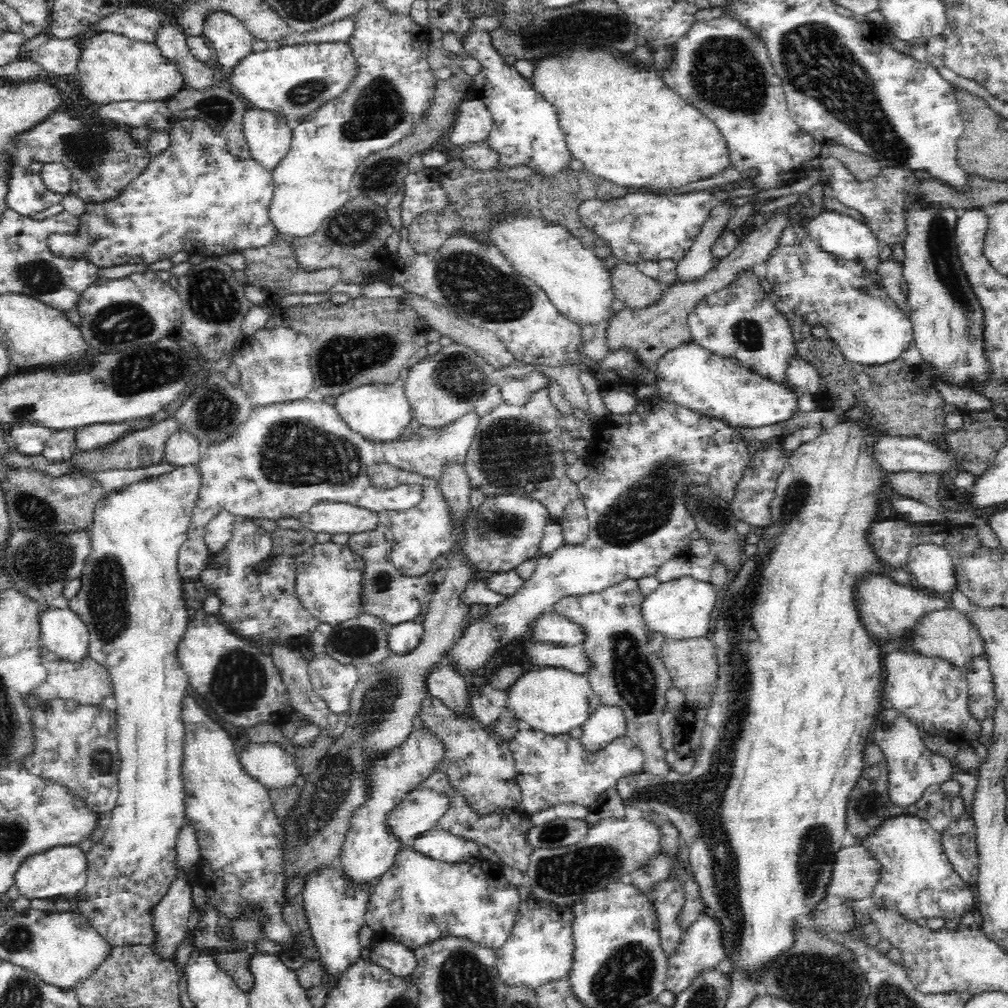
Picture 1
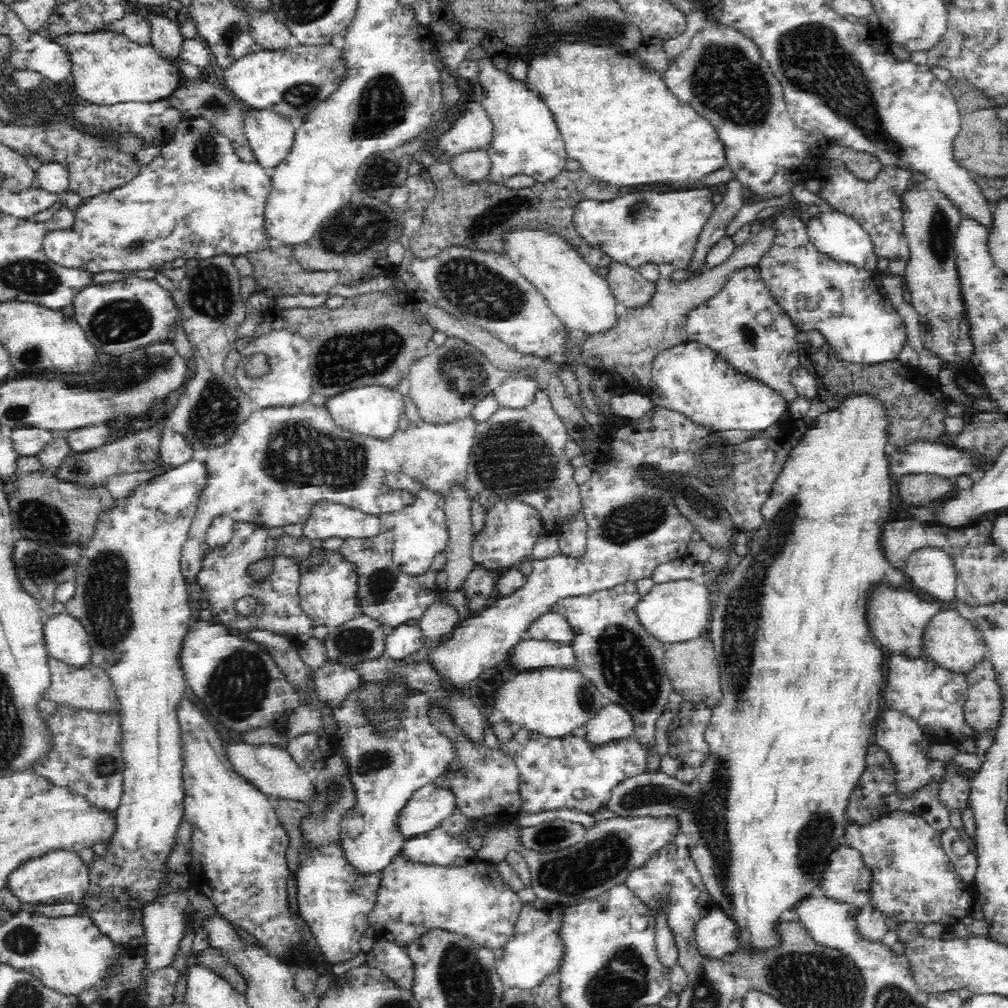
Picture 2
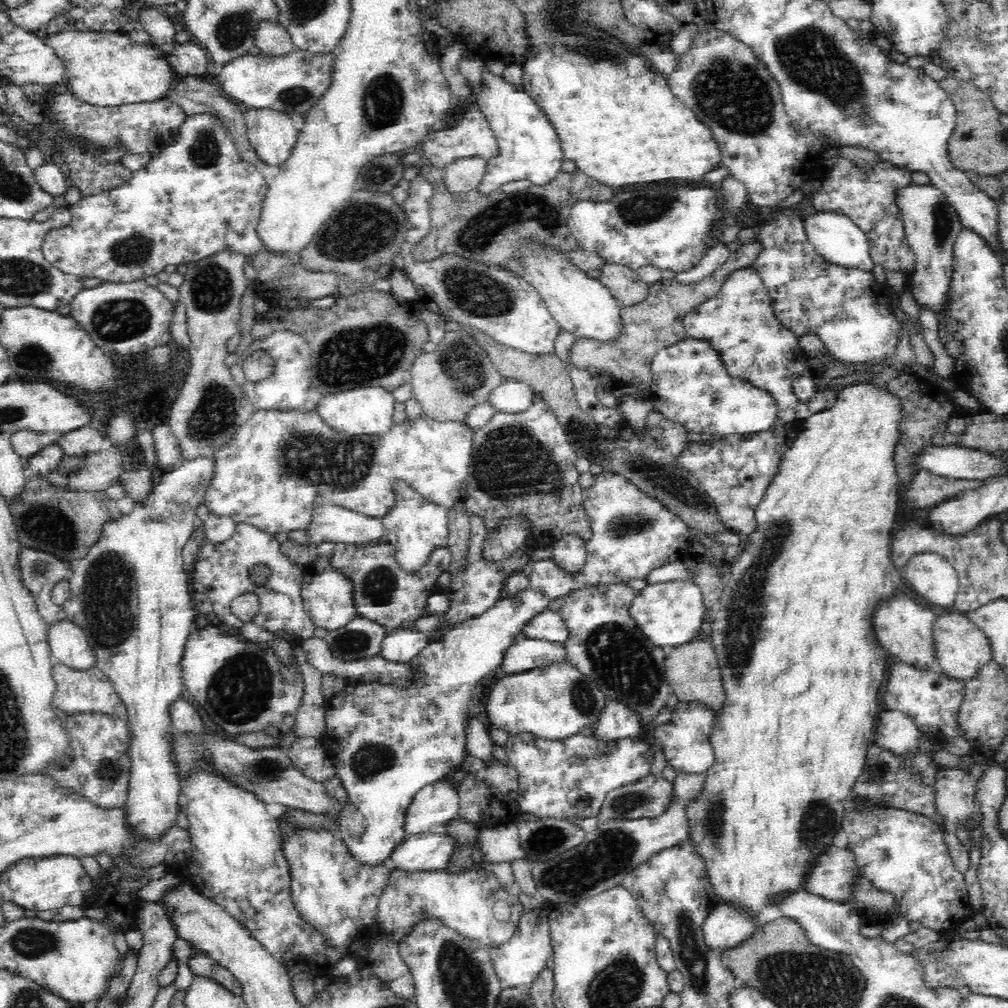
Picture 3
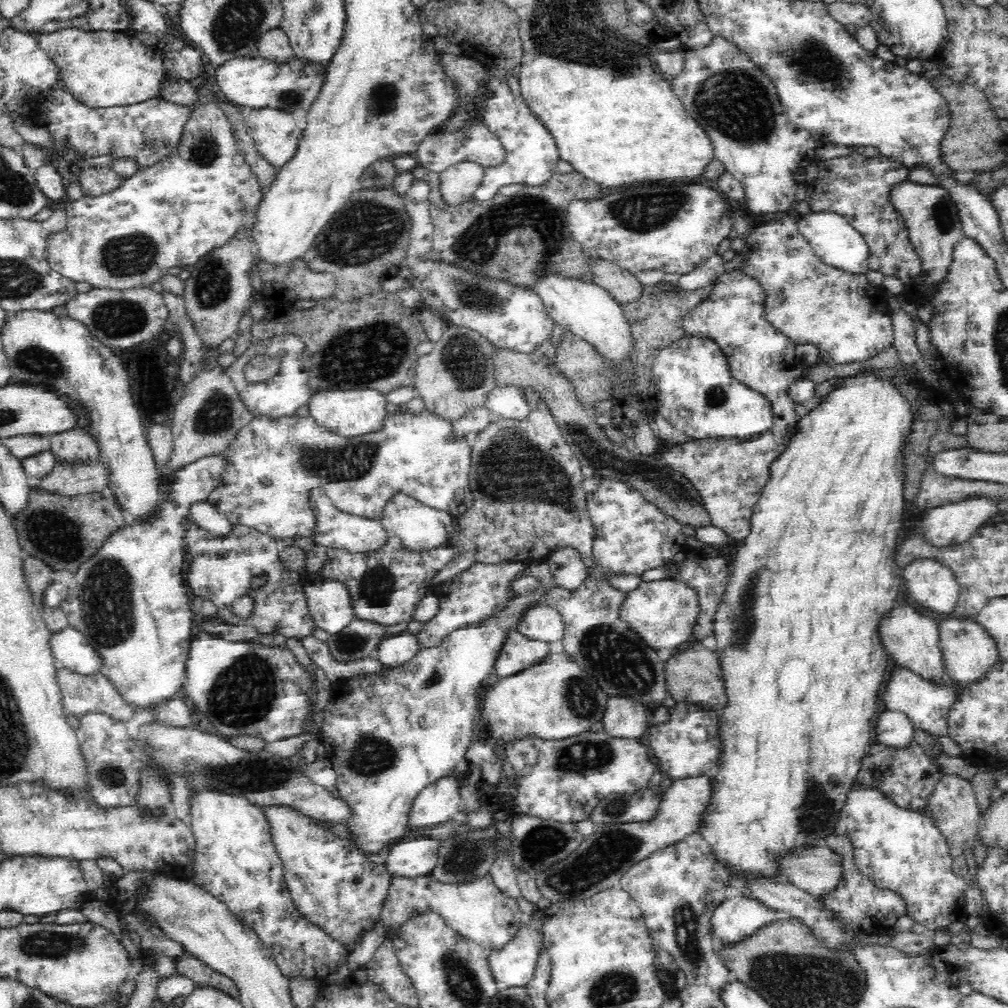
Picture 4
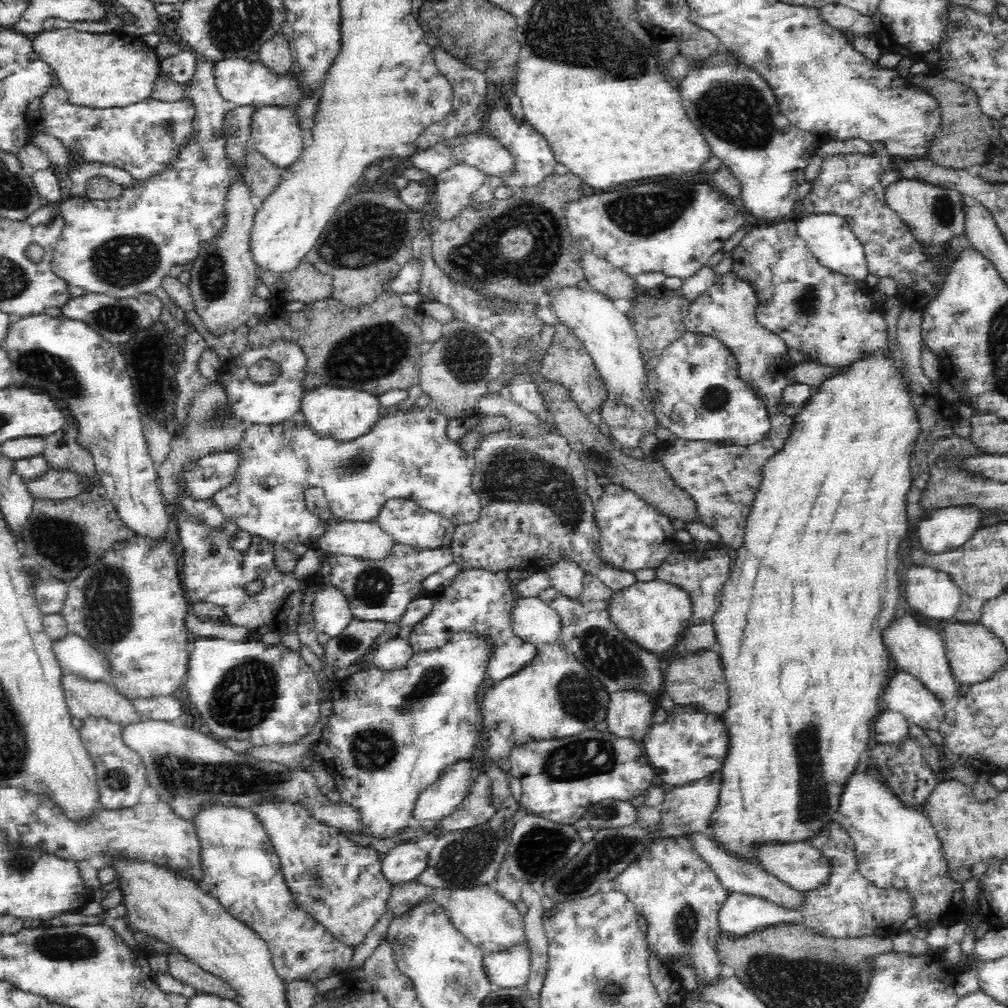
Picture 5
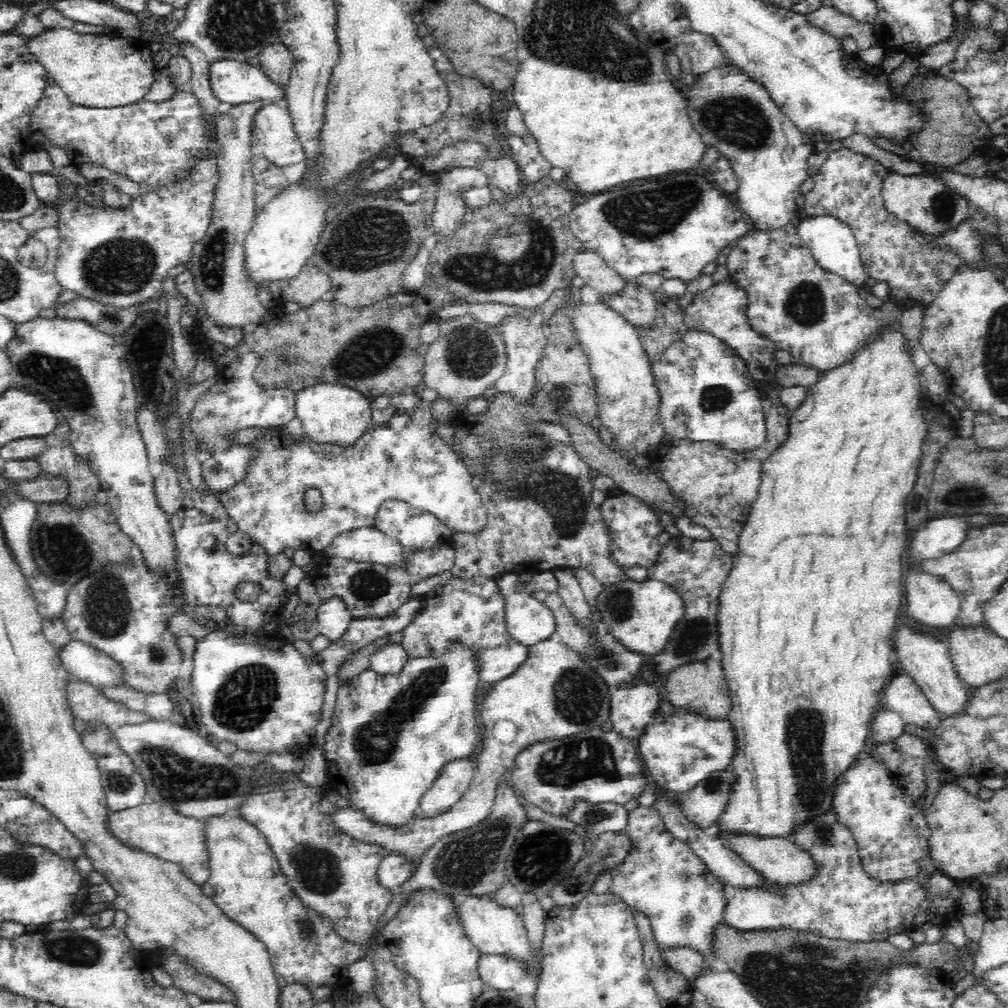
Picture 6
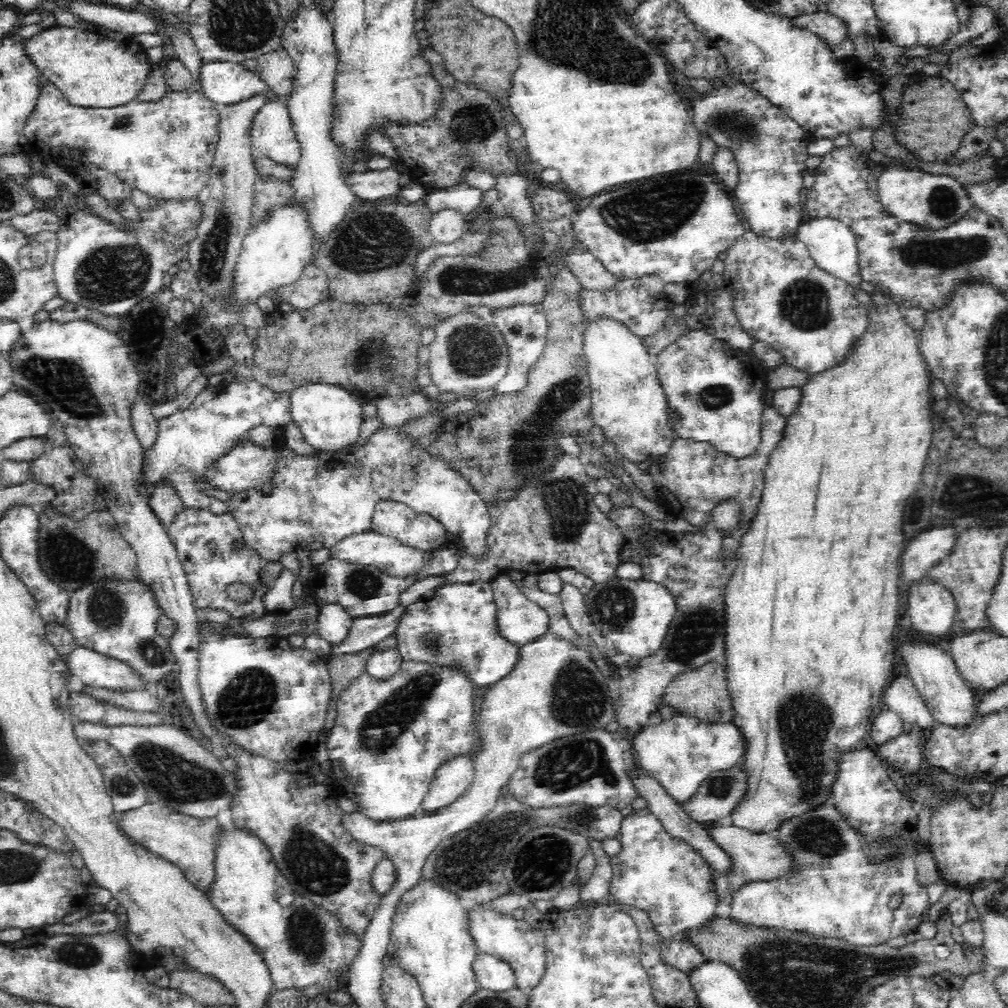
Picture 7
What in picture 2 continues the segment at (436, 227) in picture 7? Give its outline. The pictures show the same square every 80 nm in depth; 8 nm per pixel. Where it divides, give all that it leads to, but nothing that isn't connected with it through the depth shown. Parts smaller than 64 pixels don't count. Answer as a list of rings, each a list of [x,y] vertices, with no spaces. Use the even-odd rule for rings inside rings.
[[[467,150],[460,154],[451,156],[449,160],[452,171],[460,178],[469,178],[471,182],[482,180],[489,174],[492,166],[492,159],[487,150]]]

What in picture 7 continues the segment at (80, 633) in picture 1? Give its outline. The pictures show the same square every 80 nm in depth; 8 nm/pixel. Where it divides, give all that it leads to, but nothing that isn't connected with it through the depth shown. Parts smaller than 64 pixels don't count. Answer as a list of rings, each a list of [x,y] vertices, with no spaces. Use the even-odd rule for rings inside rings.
[[[75,644],[72,650],[66,656],[63,656],[63,659],[66,661],[66,667],[70,670],[71,675],[78,676],[80,682],[85,686],[114,690],[144,689],[139,677],[125,662],[100,654],[90,647]]]

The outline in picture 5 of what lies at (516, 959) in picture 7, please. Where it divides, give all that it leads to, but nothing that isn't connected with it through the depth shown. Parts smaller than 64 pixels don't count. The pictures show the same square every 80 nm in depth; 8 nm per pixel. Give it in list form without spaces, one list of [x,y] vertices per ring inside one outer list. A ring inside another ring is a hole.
[[[416,879],[411,882],[398,882],[391,888],[386,909],[390,910],[395,918],[400,918],[423,903],[438,906],[448,917],[450,925],[454,926],[470,943],[481,947],[486,953],[503,951],[525,941],[525,915],[520,914],[514,902],[498,894],[492,884],[434,888]]]

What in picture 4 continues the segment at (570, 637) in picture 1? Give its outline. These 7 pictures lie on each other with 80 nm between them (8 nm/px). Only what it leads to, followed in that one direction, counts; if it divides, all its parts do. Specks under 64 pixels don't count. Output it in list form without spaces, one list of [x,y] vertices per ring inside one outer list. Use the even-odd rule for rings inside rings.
[[[544,603],[530,608],[518,624],[518,632],[526,638],[542,642],[560,642],[565,634],[561,614]]]

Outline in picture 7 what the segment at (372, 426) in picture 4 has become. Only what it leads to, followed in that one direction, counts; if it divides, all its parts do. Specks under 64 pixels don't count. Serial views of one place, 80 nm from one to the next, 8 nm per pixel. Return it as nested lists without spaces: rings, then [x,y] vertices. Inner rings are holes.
[[[308,384],[294,390],[291,396],[292,419],[308,444],[316,450],[342,450],[355,445],[364,422],[364,404],[367,400],[351,390],[338,385]]]

